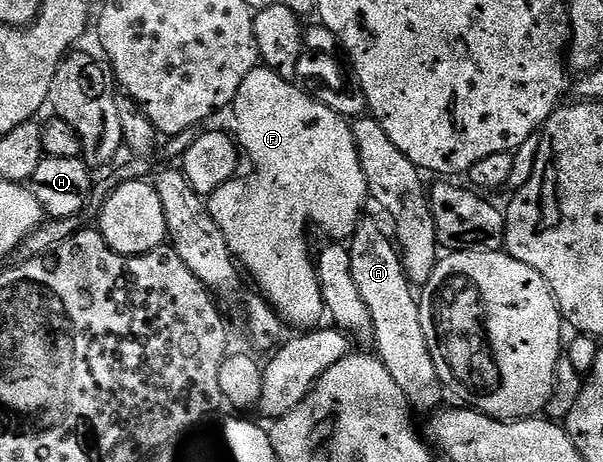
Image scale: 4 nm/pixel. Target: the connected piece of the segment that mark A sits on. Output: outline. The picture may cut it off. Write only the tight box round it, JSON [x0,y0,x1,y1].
[348,217,447,412]

